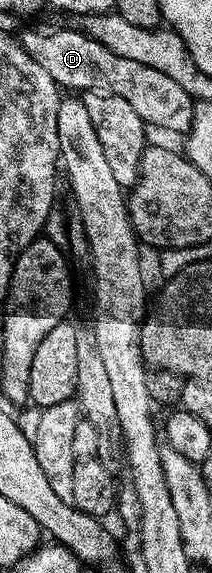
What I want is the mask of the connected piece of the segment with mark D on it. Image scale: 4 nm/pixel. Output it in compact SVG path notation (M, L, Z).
M40 23L37 27L28 27L24 32L22 31L18 35L20 47L26 49L26 53L34 57L34 61L38 61L38 65L42 65L46 73L50 73L57 87L61 89L69 87L72 90L69 92L72 93L93 91L122 97L122 101L130 101L134 113L138 113L138 117L142 117L142 121L149 128L161 127L164 131L186 133L192 127L196 103L190 97L190 93L182 89L182 85L174 82L174 77L166 77L166 73L158 73L158 69L150 69L150 65L142 65L142 61L130 61L130 57L118 57L118 53L110 53L106 45L102 45L91 35L75 31L72 27L55 27L52 23Z

